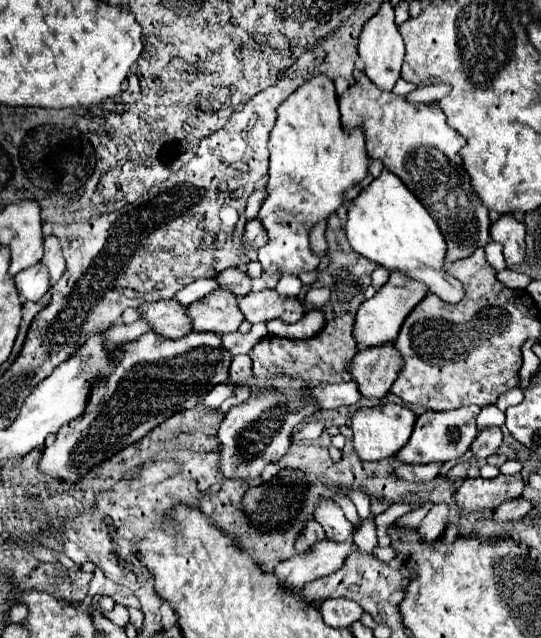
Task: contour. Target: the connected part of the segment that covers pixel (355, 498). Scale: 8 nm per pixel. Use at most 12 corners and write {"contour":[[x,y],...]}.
{"contour":[[361,490],[349,494],[362,520],[371,515],[370,498]]}

